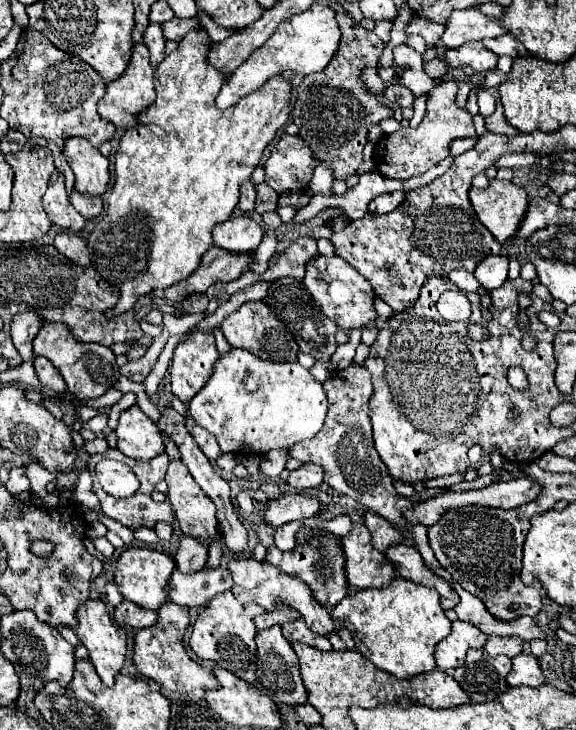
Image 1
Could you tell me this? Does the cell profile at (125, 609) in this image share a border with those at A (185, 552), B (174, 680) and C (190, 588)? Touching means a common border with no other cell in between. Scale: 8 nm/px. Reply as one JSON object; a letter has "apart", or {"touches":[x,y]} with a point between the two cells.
{"A":"apart","B":{"touches":[150,625]},"C":"apart"}

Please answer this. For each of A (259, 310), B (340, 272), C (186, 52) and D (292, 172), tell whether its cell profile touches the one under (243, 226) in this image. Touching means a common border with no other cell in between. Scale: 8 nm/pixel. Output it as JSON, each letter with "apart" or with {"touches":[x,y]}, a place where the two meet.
{"A":"apart","B":"apart","C":{"touches":[215,226]},"D":"apart"}

